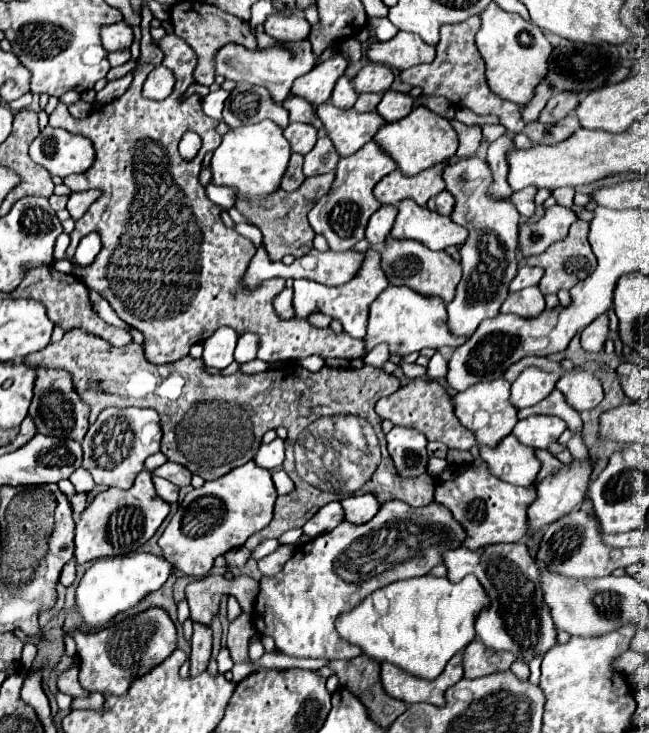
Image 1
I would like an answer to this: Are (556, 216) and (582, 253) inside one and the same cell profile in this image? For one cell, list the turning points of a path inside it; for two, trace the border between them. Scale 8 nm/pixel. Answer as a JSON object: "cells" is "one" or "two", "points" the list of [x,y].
{"cells":"two","points":[[521,261],[530,258],[530,256],[540,255],[552,244],[564,240],[569,234],[570,226],[577,219]]}

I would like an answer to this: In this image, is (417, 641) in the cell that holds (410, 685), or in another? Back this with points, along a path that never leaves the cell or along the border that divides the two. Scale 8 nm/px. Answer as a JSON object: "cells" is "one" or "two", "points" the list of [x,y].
{"cells":"two","points":[[381,663],[389,662],[399,666],[399,669],[412,674],[412,676],[433,680],[445,670],[448,662],[458,652],[462,652]]}

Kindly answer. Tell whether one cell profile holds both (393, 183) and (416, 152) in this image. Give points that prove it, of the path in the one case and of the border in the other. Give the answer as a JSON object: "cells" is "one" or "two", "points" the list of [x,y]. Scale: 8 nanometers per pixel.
{"cells":"two","points":[[397,169],[400,169],[402,174],[406,176],[415,176],[436,164],[445,163]]}

